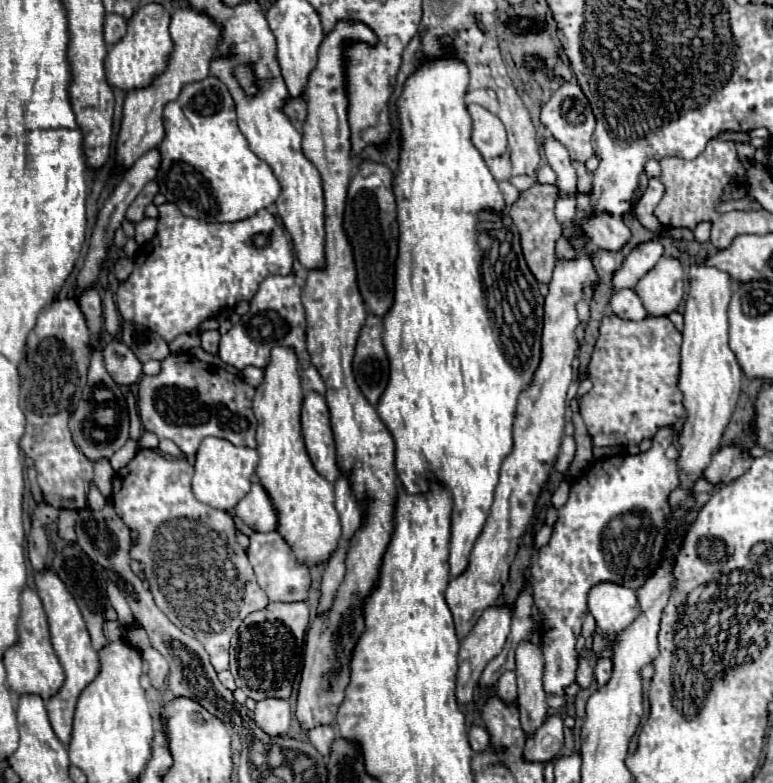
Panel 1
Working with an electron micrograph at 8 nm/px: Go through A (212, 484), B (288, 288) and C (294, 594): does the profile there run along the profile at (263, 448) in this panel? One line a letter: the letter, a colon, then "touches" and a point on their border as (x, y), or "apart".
A: touches (257, 461)
B: touches (285, 346)
C: touches (292, 550)

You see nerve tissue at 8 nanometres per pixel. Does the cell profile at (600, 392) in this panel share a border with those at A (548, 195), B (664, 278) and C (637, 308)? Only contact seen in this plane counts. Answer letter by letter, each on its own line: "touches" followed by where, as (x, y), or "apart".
A: apart
B: touches (658, 315)
C: touches (627, 318)

